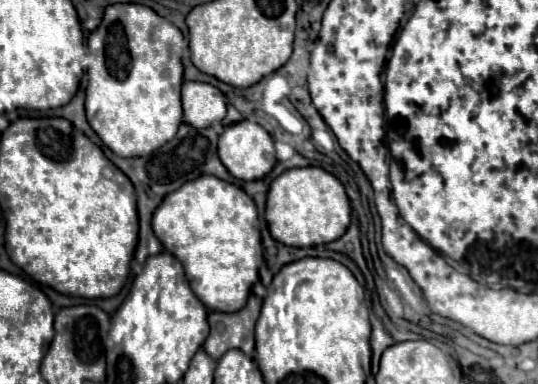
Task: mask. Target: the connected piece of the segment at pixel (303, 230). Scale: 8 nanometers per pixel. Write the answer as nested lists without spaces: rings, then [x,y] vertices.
[[[319,167],[287,169],[269,187],[265,219],[271,237],[291,247],[315,247],[339,239],[351,221],[351,205],[343,185]]]

